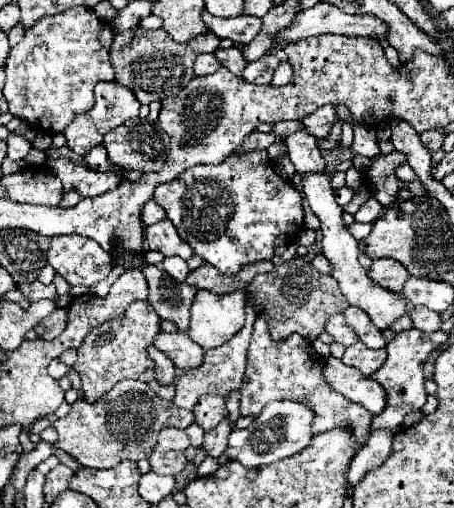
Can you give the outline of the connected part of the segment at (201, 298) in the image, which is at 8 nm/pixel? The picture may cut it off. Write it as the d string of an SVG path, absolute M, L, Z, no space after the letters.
M197 291L193 303L191 303L191 323L189 323L189 339L193 339L197 345L201 345L205 351L215 349L229 341L243 325L245 321L245 293L235 291L229 295L215 295L211 291Z

